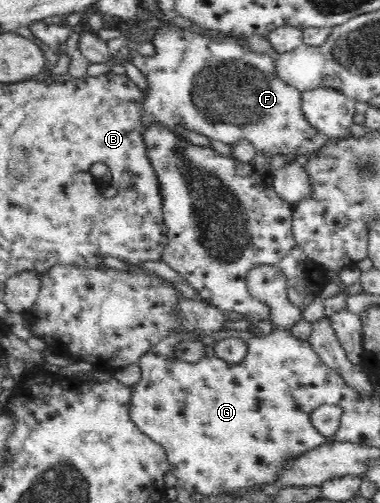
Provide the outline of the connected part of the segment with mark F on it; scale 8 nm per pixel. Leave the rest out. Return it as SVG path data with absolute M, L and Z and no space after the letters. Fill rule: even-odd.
M170 23L161 26L151 42L155 52L148 58L140 57L135 48L130 52L133 65L147 78L145 110L141 114L145 129L149 123L159 121L181 136L185 136L187 132L197 132L228 145L239 139L249 139L257 151L269 153L271 156L287 155L287 162L293 161L297 153L306 155L319 150L327 142L327 138L316 132L305 120L300 109L302 92L275 77L273 68L276 58L273 56L257 54L234 37L207 38L191 32L188 27L181 28Z

